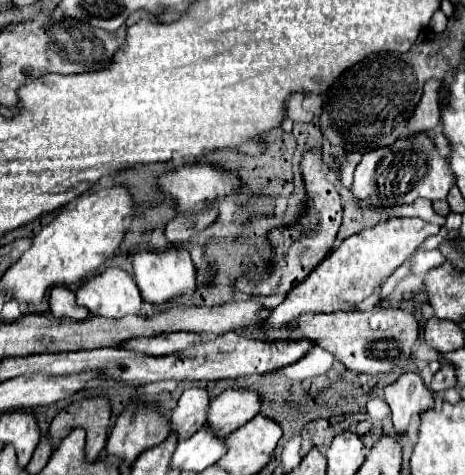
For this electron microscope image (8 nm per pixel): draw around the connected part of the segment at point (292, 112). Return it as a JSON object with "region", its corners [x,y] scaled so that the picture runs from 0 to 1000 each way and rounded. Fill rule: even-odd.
{"region":[[[630,198],[630,202],[622,206],[622,215],[617,215],[617,244],[622,244],[630,257],[669,257],[673,244],[652,232],[647,215],[652,215],[652,198]]]}

